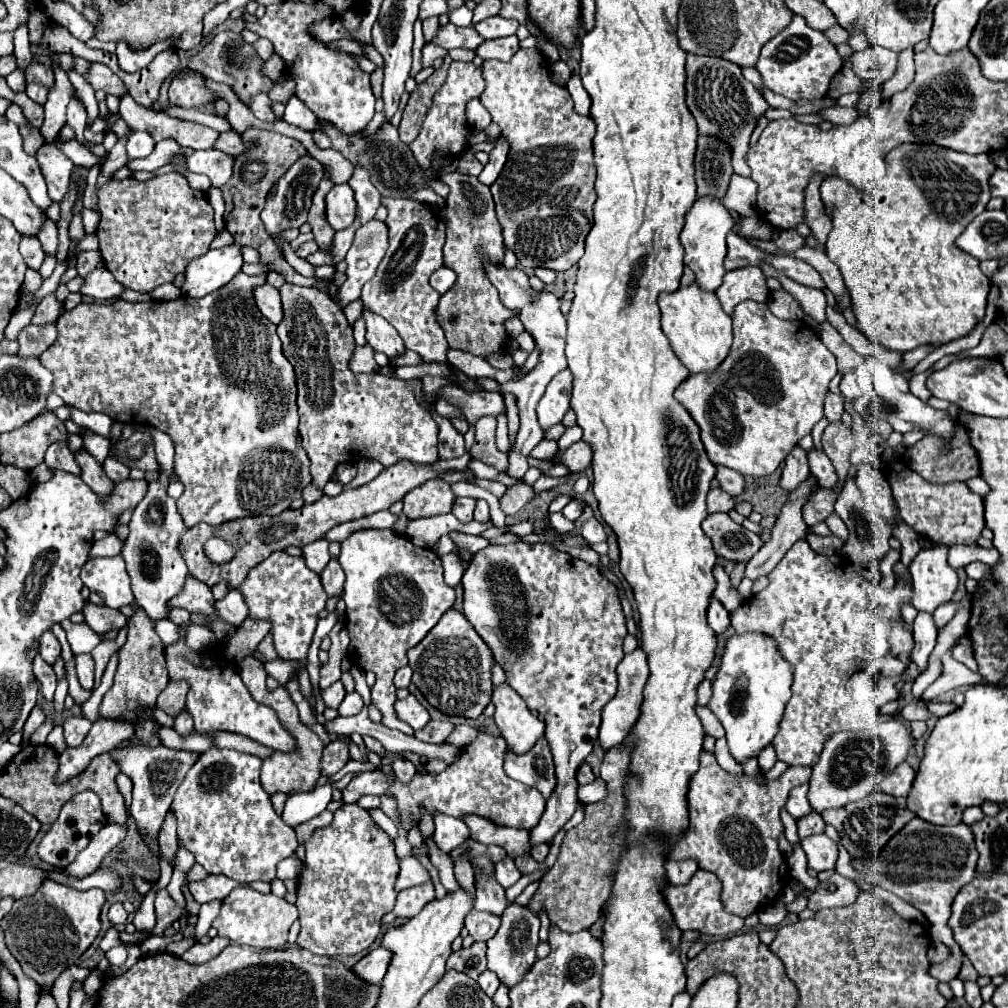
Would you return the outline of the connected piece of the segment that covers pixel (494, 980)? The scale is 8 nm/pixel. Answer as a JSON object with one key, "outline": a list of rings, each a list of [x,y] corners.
{"outline":[[[483,971],[483,975],[479,975],[479,985],[481,985],[481,989],[489,995],[489,997],[493,997],[495,995],[495,991],[499,989],[499,977],[493,973],[493,971]]]}

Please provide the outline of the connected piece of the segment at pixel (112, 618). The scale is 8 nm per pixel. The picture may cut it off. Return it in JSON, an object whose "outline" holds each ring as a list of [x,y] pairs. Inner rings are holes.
{"outline":[[[89,601],[83,607],[83,615],[85,615],[85,623],[97,633],[107,633],[111,629],[123,629],[127,625],[127,617],[121,611],[109,609],[109,607],[97,607]]]}

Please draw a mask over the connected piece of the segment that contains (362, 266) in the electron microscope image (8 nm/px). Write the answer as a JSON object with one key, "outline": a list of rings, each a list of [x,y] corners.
{"outline":[[[371,219],[355,231],[351,249],[347,251],[347,281],[339,287],[339,305],[359,299],[361,289],[375,277],[375,271],[387,253],[387,223]]]}

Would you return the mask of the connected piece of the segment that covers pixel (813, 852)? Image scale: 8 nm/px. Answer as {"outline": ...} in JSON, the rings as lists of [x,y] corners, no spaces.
{"outline":[[[811,835],[809,839],[801,841],[801,847],[807,853],[809,867],[815,869],[817,873],[835,869],[839,851],[837,851],[837,843],[827,835]]]}

